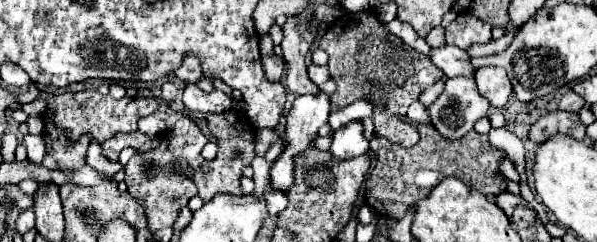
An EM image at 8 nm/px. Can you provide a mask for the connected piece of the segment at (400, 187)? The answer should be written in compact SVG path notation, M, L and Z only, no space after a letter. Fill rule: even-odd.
M407 116L400 119L416 127L419 132L420 140L413 148L391 144L379 136L373 136L369 142L371 150L377 154L377 164L371 170L369 180L365 182L365 202L379 216L401 220L409 206L423 200L447 176L463 180L467 186L479 190L487 198L495 198L497 194L507 190L505 176L499 170L499 164L507 158L507 154L491 146L487 134L477 134L475 130L471 130L459 140L447 140L441 138L441 134L437 134L431 124L417 124Z

